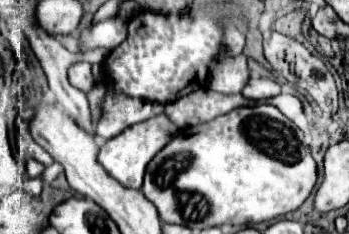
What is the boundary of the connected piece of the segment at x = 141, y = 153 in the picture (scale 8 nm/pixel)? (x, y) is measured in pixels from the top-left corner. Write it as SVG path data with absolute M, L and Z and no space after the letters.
M157 114L157 116L153 116L153 118L145 120L145 122L137 122L135 126L129 126L129 130L123 130L121 134L117 134L117 138L107 140L103 144L103 148L101 148L101 152L99 152L99 162L123 186L127 186L127 188L141 188L145 166L177 134L179 134L177 124L171 122L165 114Z

